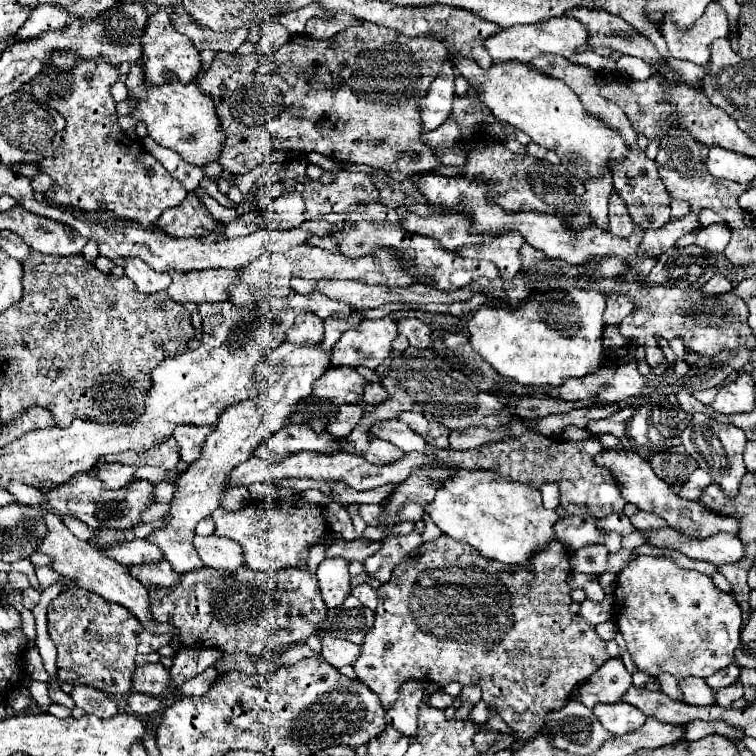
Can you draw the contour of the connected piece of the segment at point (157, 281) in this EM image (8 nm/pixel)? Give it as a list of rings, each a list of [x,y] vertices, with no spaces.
[[[126,259],[124,273],[128,279],[134,281],[140,293],[154,293],[154,289],[164,289],[170,285],[168,273],[156,273],[152,267],[148,267],[140,259]]]

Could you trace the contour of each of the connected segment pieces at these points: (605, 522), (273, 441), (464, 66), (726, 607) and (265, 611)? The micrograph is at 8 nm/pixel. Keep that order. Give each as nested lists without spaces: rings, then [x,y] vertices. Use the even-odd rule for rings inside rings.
[[[612,515],[612,517],[604,517],[598,521],[600,527],[604,527],[604,531],[616,531],[620,535],[628,535],[634,531],[630,519],[626,515]]]
[[[288,425],[280,431],[272,433],[260,447],[256,449],[256,455],[264,461],[276,463],[292,453],[298,451],[320,451],[320,453],[332,453],[334,447],[330,445],[334,437],[324,433],[314,433],[308,425]]]
[[[456,57],[452,63],[468,85],[476,89],[478,99],[498,121],[524,131],[540,147],[554,149],[554,153],[562,159],[562,165],[578,179],[584,181],[596,177],[604,169],[610,169],[612,159],[622,159],[626,155],[624,141],[616,135],[616,131],[604,127],[598,119],[592,119],[592,115],[584,111],[580,99],[576,99],[572,89],[568,89],[560,79],[544,75],[522,61],[492,63],[486,71],[468,57]]]
[[[640,555],[626,563],[626,567],[618,573],[614,615],[634,665],[652,677],[656,677],[660,671],[668,671],[676,679],[690,675],[710,677],[722,667],[734,663],[734,651],[740,643],[742,631],[742,611],[738,603],[728,593],[720,591],[712,583],[712,577],[698,571],[686,571],[670,557]]]
[[[202,567],[198,571],[182,575],[182,581],[172,589],[152,587],[149,598],[153,619],[174,625],[180,631],[180,639],[184,639],[184,645],[192,649],[208,649],[220,645],[226,653],[260,655],[264,647],[276,651],[276,647],[280,645],[290,645],[298,641],[304,643],[308,635],[318,633],[318,625],[328,615],[316,577],[310,575],[306,569],[298,567],[288,567],[270,573],[242,567],[240,571],[236,571],[236,575],[220,575],[220,571],[210,571],[210,567]]]

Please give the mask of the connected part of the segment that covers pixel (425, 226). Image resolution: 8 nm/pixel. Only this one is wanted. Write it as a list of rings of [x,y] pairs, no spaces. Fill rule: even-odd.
[[[408,213],[402,221],[402,227],[408,233],[426,235],[440,239],[448,249],[460,249],[464,245],[472,243],[484,243],[490,241],[490,235],[474,235],[472,227],[468,227],[468,221],[464,215],[432,215],[432,217],[420,217],[416,213]]]

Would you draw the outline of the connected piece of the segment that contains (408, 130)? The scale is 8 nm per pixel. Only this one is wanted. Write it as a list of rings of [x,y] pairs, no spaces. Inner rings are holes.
[[[358,21],[330,39],[312,39],[304,33],[294,35],[294,41],[280,47],[274,59],[262,53],[216,53],[210,69],[196,77],[196,85],[204,95],[214,99],[216,115],[224,131],[224,149],[218,163],[230,175],[244,175],[256,165],[284,163],[316,151],[342,163],[382,167],[392,179],[404,181],[412,171],[444,167],[434,149],[422,141],[418,101],[428,93],[446,57],[448,49],[432,35],[406,37],[394,29]]]

